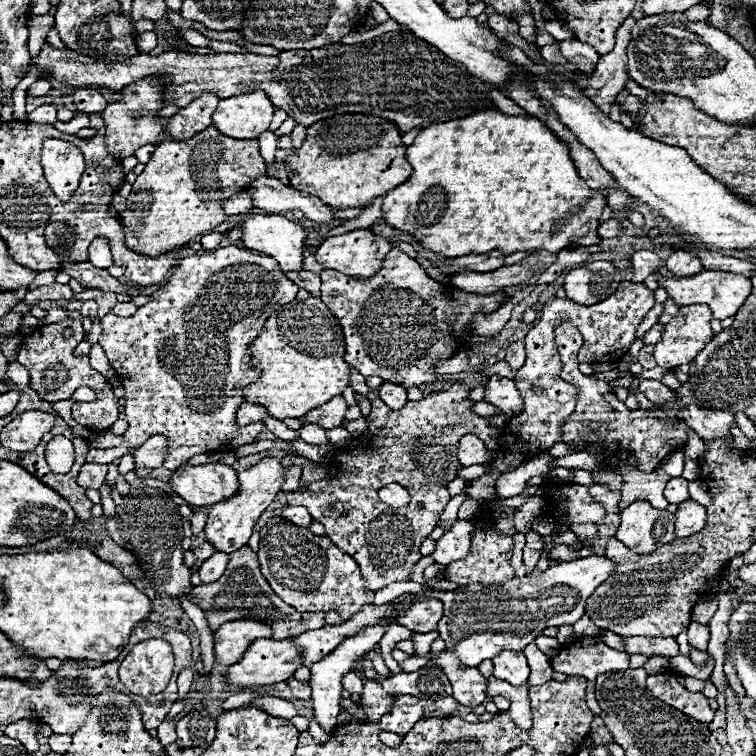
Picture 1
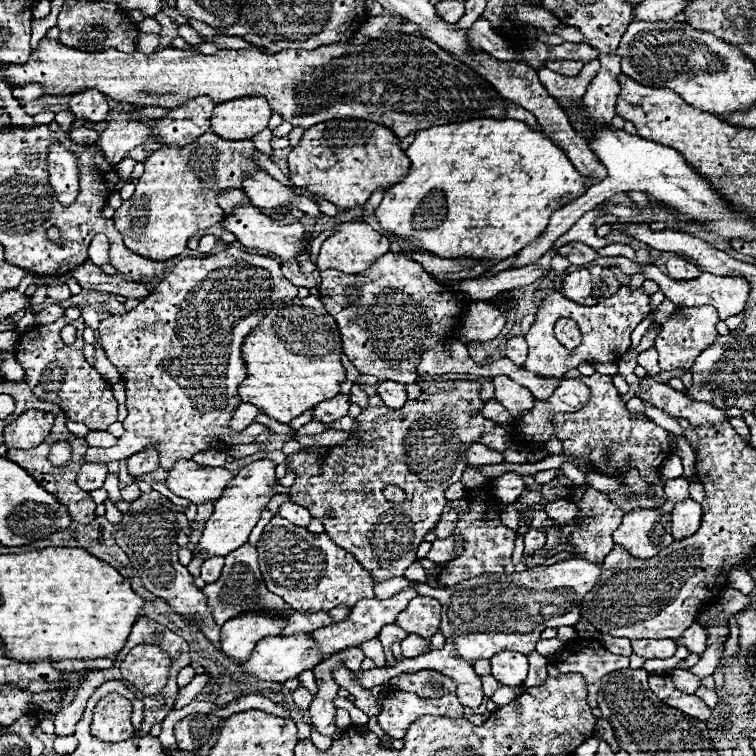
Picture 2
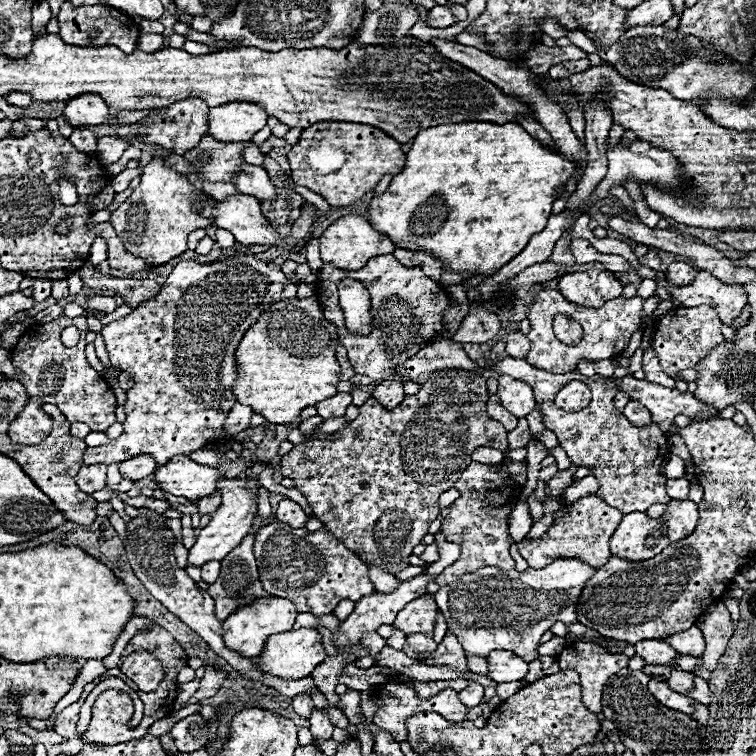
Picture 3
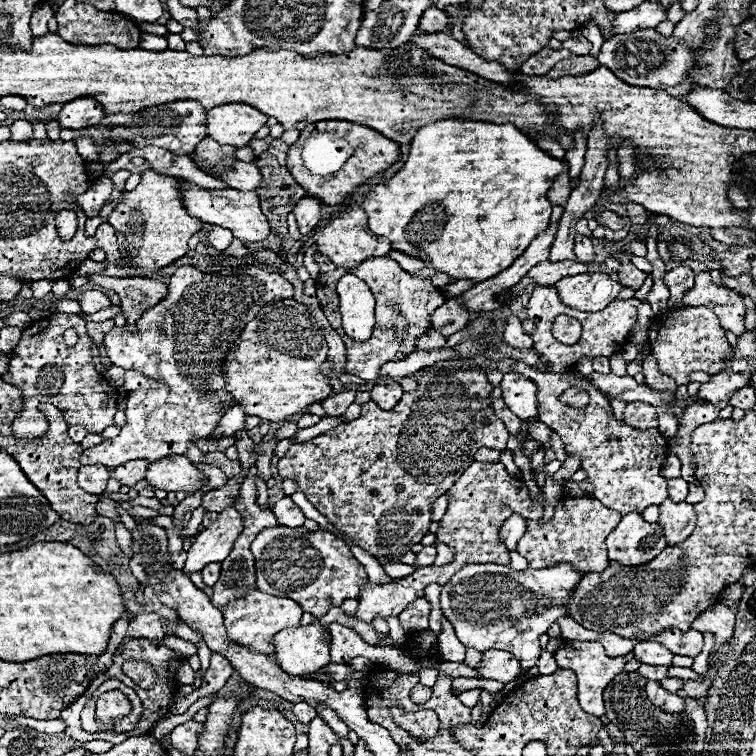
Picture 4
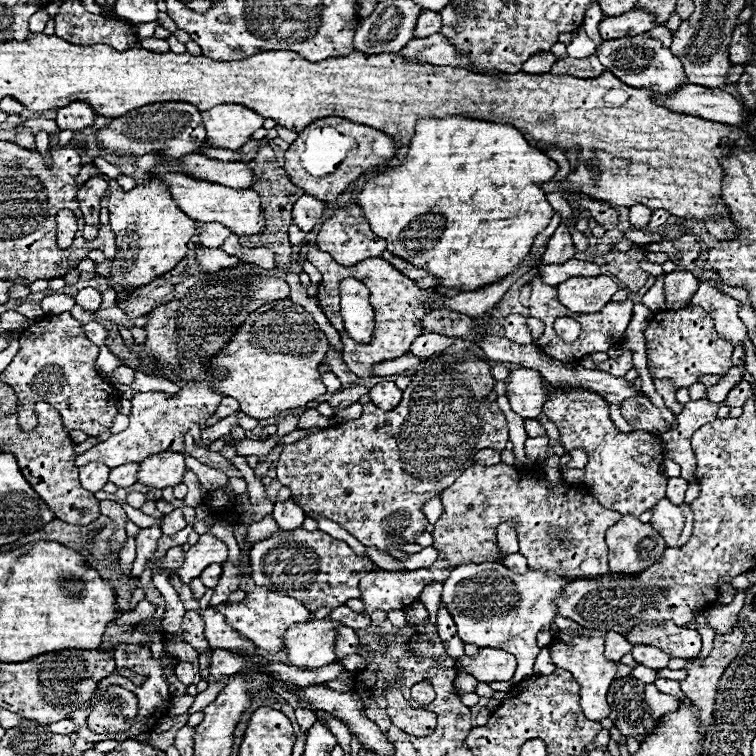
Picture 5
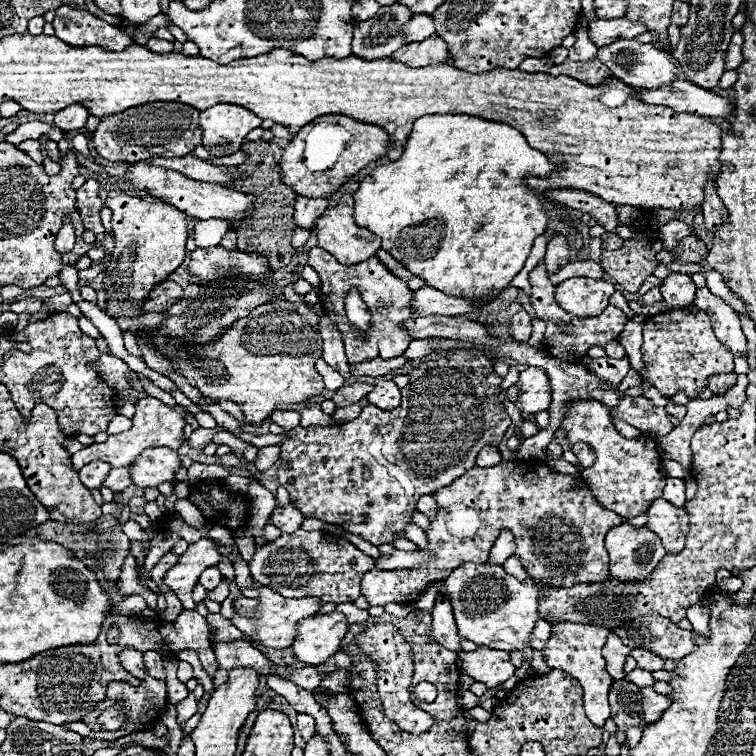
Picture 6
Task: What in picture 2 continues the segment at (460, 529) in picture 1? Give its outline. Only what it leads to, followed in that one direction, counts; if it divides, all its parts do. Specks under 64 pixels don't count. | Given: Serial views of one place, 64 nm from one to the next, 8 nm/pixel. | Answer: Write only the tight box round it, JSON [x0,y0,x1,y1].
[426,534,464,564]

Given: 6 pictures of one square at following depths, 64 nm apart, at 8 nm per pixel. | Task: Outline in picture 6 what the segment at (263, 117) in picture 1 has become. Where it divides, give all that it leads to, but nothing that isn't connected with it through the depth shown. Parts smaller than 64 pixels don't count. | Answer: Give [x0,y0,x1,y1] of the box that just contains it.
[200,104,262,156]

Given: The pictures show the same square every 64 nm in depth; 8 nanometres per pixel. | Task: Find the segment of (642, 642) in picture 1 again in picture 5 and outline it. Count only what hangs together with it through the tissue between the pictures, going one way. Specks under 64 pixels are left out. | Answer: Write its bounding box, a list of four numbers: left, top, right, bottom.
[632,646,670,670]

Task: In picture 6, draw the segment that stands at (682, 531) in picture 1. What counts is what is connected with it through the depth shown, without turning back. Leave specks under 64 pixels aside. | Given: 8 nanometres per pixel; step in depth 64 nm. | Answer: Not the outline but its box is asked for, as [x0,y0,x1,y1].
[646,498,688,552]

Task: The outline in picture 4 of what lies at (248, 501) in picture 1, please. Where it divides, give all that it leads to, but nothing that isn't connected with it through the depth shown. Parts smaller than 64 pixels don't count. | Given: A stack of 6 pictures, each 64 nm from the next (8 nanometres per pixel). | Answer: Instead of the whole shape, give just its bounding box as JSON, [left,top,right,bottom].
[184,462,244,574]

